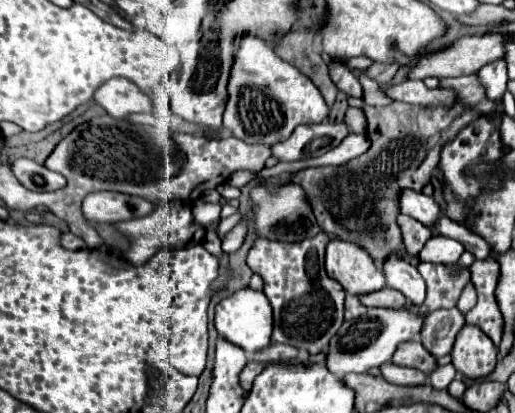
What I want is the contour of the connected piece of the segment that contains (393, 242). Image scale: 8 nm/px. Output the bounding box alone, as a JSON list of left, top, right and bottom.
[293,74,499,264]

